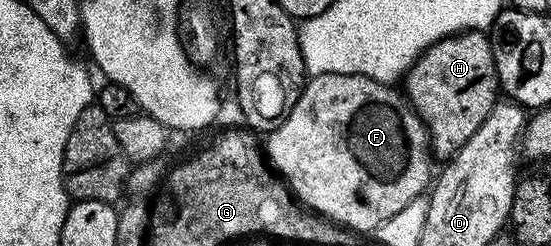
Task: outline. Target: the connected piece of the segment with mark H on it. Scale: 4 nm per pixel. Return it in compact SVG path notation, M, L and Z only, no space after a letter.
M466 30L452 34L450 38L440 38L417 57L409 73L404 75L404 82L403 93L425 122L432 153L438 159L452 159L459 148L479 132L479 124L487 120L499 101L490 35L479 30Z

